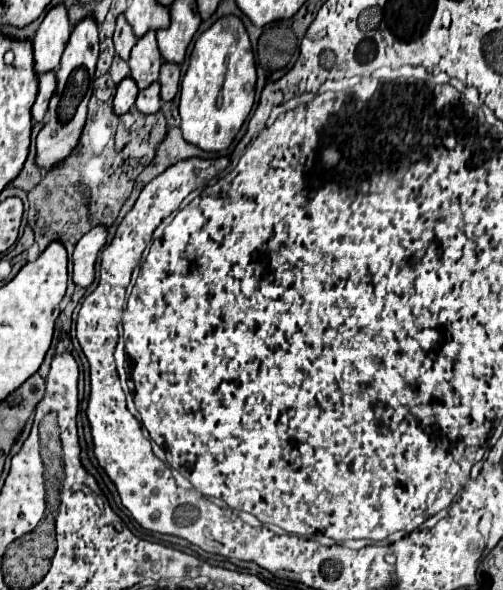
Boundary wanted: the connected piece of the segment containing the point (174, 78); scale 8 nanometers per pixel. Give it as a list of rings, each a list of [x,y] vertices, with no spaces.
[[[164,62],[162,70],[160,70],[160,78],[158,78],[162,90],[160,90],[160,98],[164,102],[170,102],[176,92],[178,92],[178,84],[180,84],[180,66],[178,64],[170,64]]]

